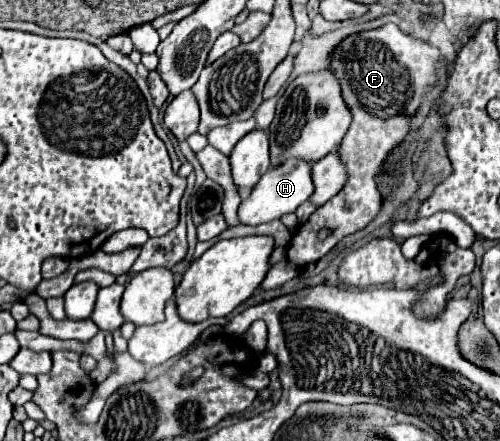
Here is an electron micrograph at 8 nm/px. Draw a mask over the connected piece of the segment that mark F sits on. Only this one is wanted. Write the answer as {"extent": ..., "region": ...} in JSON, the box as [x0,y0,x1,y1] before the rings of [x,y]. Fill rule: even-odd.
{"extent":[286,24,448,268],"region":[[[396,24],[354,34],[336,48],[330,60],[330,70],[340,80],[342,96],[352,110],[350,130],[340,144],[340,156],[348,168],[348,182],[292,236],[286,250],[290,262],[300,268],[310,262],[318,262],[344,236],[366,228],[378,216],[382,210],[378,174],[382,172],[392,150],[400,146],[410,132],[410,114],[420,108],[426,86],[436,86],[438,72],[446,66],[448,60],[442,58],[438,48],[404,34]],[[322,228],[332,228],[332,234],[324,240],[318,240],[318,232]]]}

